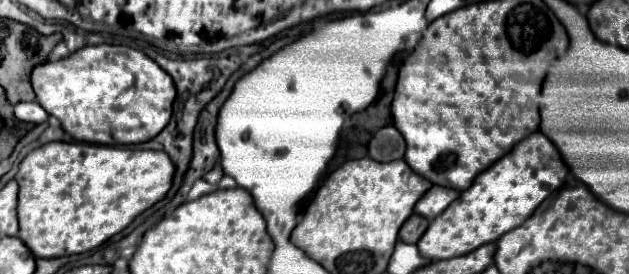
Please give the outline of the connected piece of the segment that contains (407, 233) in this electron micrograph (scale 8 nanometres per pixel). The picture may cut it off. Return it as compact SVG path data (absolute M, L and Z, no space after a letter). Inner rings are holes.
M412 213L412 215L404 221L404 225L400 227L398 237L400 237L400 241L416 243L426 229L428 229L428 219L426 219L426 217L420 217L418 213Z

